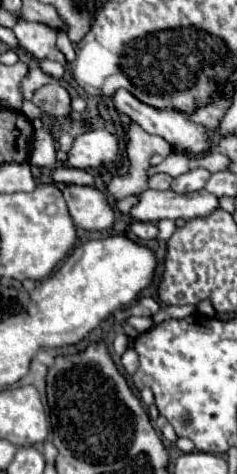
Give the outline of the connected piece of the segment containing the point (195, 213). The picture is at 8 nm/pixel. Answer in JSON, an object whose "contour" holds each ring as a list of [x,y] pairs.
{"contour":[[[146,189],[136,195],[138,203],[130,209],[130,217],[134,221],[150,221],[156,223],[160,219],[178,219],[184,217],[206,217],[218,207],[218,197],[200,189],[194,193],[174,193],[174,191],[154,191]]]}

